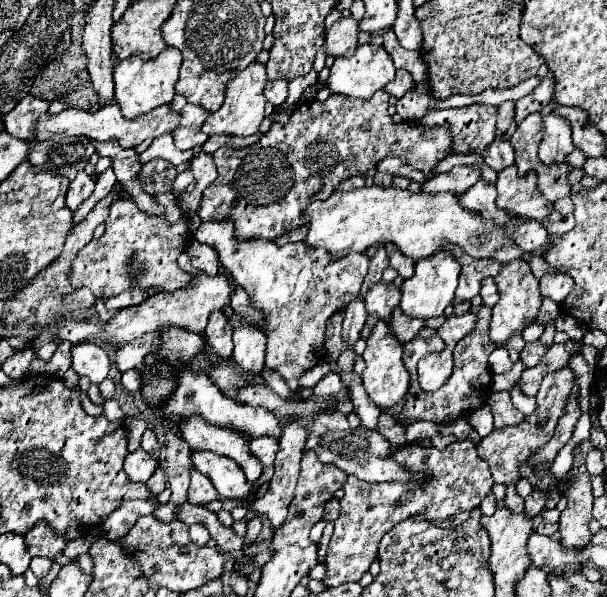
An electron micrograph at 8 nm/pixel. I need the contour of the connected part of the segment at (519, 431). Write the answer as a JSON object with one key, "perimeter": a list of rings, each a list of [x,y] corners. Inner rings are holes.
{"perimeter":[[[563,368],[559,372],[547,374],[539,392],[537,392],[537,410],[529,416],[525,416],[525,420],[519,426],[507,426],[507,428],[499,428],[493,430],[489,436],[481,438],[481,442],[477,444],[479,456],[483,460],[487,460],[487,464],[491,466],[491,474],[493,480],[497,484],[513,484],[519,480],[519,470],[517,470],[517,462],[527,462],[527,456],[533,454],[539,446],[545,444],[545,440],[549,440],[549,436],[553,436],[555,424],[561,416],[561,410],[565,406],[565,400],[569,396],[573,388],[573,370],[571,368]]]}

